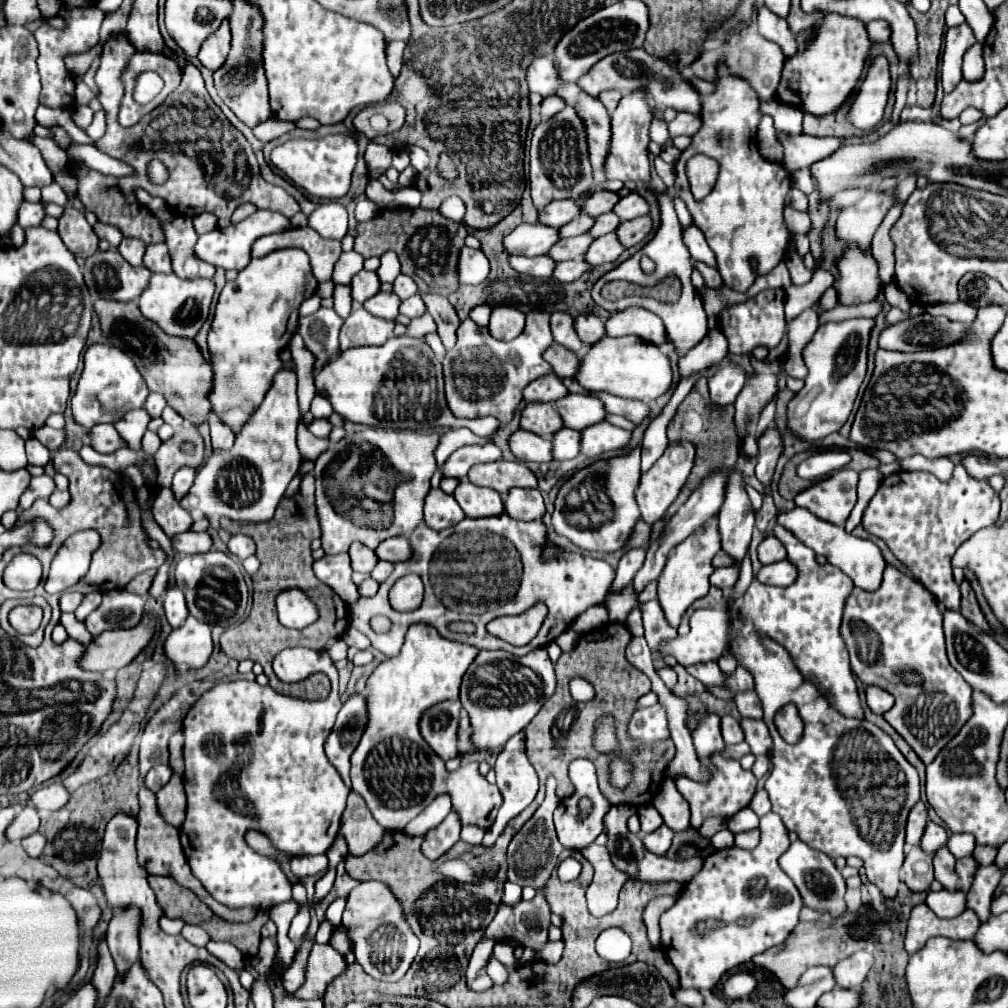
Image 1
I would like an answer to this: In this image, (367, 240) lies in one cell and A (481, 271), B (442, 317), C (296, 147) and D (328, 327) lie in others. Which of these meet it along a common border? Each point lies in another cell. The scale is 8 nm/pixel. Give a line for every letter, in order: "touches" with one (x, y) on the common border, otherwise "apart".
A: touches (456, 264)
B: touches (433, 293)
C: apart
D: apart

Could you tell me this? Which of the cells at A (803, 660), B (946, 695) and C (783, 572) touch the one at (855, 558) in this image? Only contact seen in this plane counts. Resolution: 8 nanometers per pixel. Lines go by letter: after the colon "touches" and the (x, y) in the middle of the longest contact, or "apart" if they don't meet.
A: touches (797, 538)
B: touches (878, 585)
C: apart

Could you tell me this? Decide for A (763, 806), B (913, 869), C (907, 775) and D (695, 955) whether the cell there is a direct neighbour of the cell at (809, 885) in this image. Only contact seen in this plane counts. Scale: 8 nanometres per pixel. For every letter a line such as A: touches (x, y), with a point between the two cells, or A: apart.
A: apart
B: apart
C: touches (815, 849)
D: touches (789, 875)

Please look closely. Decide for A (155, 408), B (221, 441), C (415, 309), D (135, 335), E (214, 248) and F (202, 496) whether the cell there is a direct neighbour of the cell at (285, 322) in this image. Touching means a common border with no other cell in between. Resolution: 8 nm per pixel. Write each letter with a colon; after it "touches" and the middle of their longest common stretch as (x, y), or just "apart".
A: apart
B: touches (224, 423)
C: apart
D: touches (211, 384)
E: touches (245, 266)
F: touches (262, 400)

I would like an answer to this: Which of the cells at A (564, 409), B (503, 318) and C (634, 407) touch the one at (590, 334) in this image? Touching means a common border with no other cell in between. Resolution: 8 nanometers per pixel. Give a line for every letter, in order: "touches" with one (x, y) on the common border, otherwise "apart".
A: apart
B: apart
C: apart

